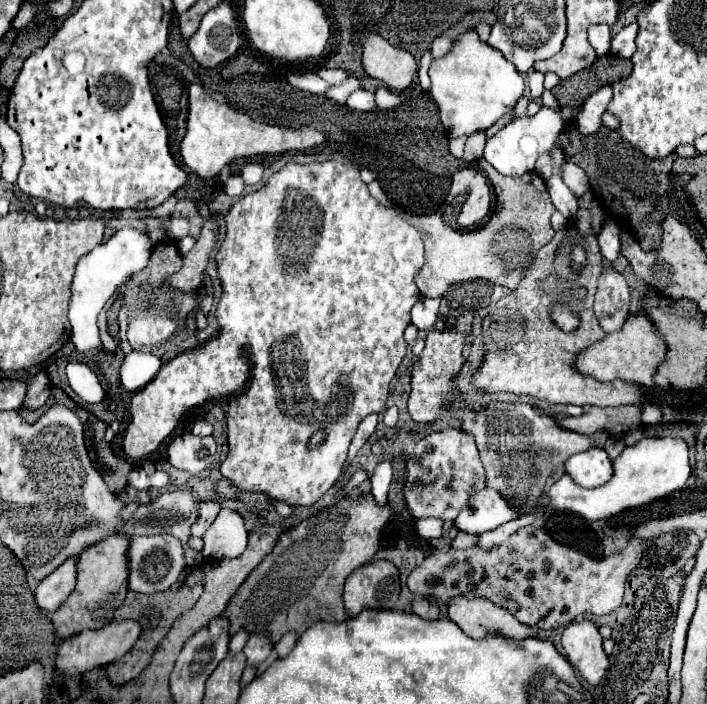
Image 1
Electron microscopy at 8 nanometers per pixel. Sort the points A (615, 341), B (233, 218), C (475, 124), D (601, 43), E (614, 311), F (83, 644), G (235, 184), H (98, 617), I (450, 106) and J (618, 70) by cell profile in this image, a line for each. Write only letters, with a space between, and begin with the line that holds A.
A
B
C I
D
E
F
G
H
J

